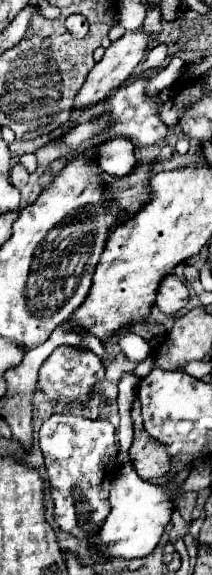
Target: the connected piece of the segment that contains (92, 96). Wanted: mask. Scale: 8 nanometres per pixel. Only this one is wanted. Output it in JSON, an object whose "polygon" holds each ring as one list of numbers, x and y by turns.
{"polygon":[[142,28,136,32,126,32,122,38,106,48,104,58,90,70,80,94,76,96,74,108,84,108,100,102,112,86,120,86,134,72,138,62,146,56,150,34]]}

